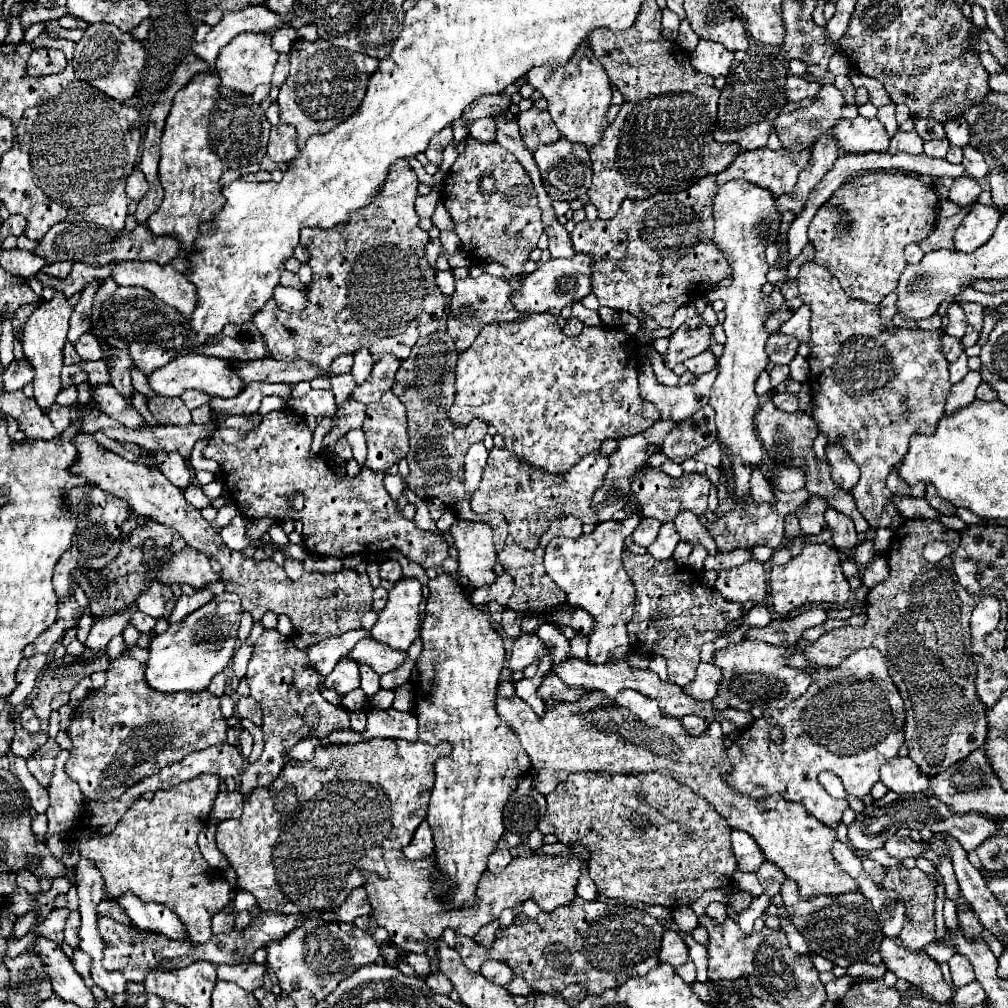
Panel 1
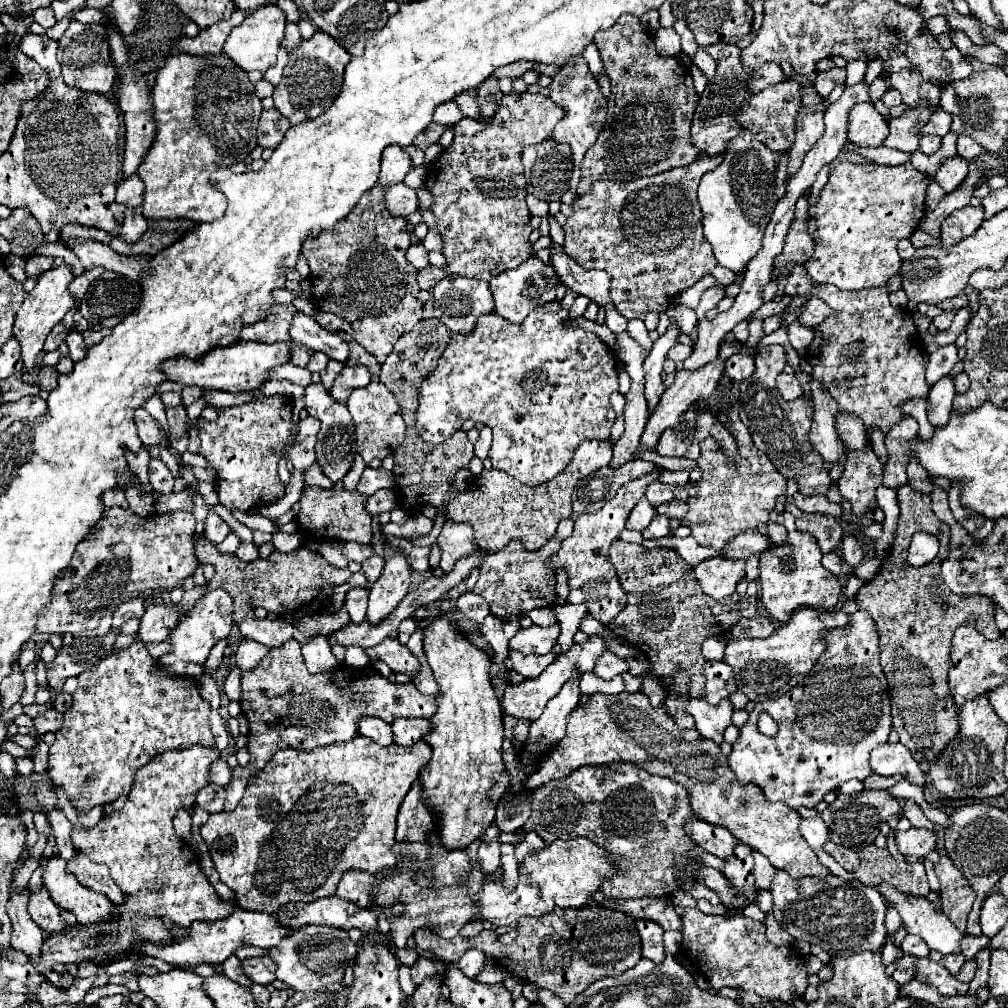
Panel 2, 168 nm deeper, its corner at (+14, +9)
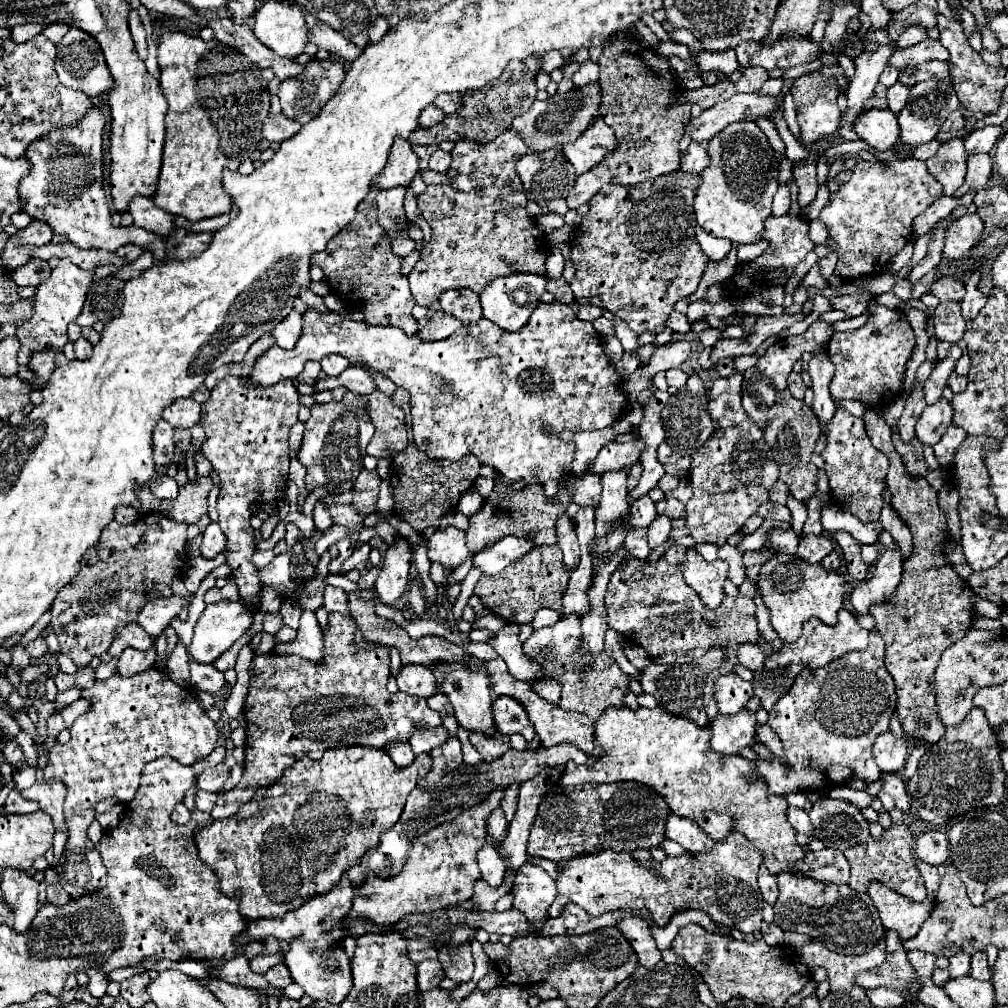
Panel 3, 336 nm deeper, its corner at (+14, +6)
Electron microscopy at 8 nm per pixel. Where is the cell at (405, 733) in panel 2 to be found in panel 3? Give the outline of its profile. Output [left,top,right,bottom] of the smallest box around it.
[408,726,448,754]

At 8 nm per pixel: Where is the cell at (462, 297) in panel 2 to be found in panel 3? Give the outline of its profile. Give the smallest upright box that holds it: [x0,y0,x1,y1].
[440,288,482,326]

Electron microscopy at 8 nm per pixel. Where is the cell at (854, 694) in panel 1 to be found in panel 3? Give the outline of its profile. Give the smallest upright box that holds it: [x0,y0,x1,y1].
[756,628,896,796]

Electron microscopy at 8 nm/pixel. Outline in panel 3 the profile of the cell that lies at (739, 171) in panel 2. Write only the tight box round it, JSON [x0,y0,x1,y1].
[694,122,778,244]

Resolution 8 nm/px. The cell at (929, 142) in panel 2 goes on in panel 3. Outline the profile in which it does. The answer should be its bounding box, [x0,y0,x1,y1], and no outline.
[912,140,940,160]

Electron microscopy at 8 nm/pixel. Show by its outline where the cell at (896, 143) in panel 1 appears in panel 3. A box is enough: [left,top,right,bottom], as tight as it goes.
[898,78,960,148]

